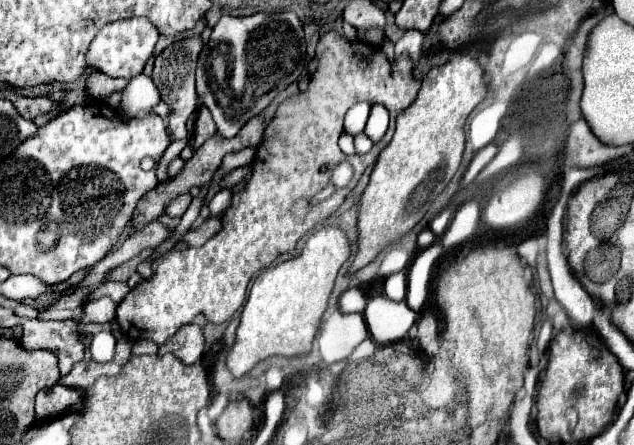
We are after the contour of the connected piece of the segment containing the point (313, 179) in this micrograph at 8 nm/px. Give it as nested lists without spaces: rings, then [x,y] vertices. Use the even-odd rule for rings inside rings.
[[[326,32],[320,38],[316,56],[318,68],[312,74],[308,90],[286,98],[266,126],[262,144],[256,150],[252,176],[244,190],[232,194],[230,208],[220,216],[220,232],[200,248],[174,250],[164,256],[154,276],[134,286],[118,304],[116,322],[130,342],[152,340],[160,346],[198,314],[204,314],[204,318],[214,324],[228,322],[244,304],[250,278],[258,270],[270,266],[280,254],[292,252],[308,230],[340,208],[364,170],[374,164],[378,154],[388,146],[396,116],[416,100],[422,84],[422,78],[414,74],[408,54],[400,54],[390,62],[382,48],[362,40],[346,40],[336,32]],[[356,102],[386,106],[390,112],[390,126],[386,136],[376,142],[368,154],[346,156],[338,148],[338,138],[342,134],[344,114]],[[342,160],[348,160],[354,166],[350,188],[336,188],[330,182],[332,170]],[[298,198],[306,198],[312,206],[306,220],[296,220],[290,212]]]

